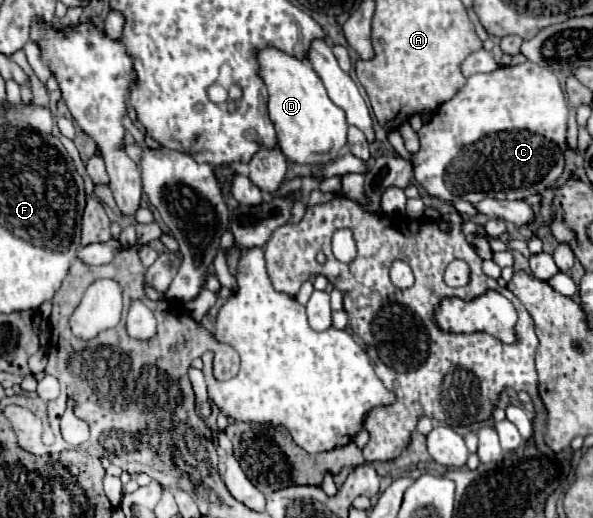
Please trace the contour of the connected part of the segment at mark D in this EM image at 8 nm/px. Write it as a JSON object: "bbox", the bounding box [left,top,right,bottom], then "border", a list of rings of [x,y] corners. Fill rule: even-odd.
{"bbox":[255,46,347,164],"border":[[[275,46],[257,50],[255,60],[259,62],[259,78],[263,78],[269,92],[269,118],[275,122],[279,148],[287,156],[287,162],[321,164],[335,160],[337,152],[347,142],[345,112],[331,102],[311,64],[283,50],[275,50]]]}

